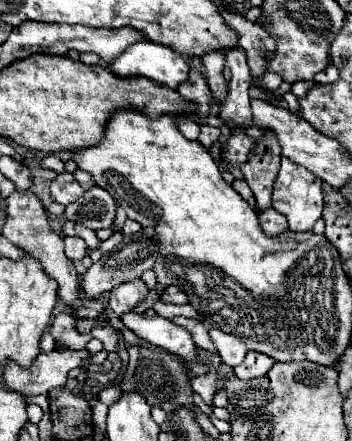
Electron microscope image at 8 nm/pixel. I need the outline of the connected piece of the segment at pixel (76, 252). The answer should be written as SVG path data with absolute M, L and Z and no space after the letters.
M65 237L65 255L71 261L81 261L87 255L85 241L81 237Z

